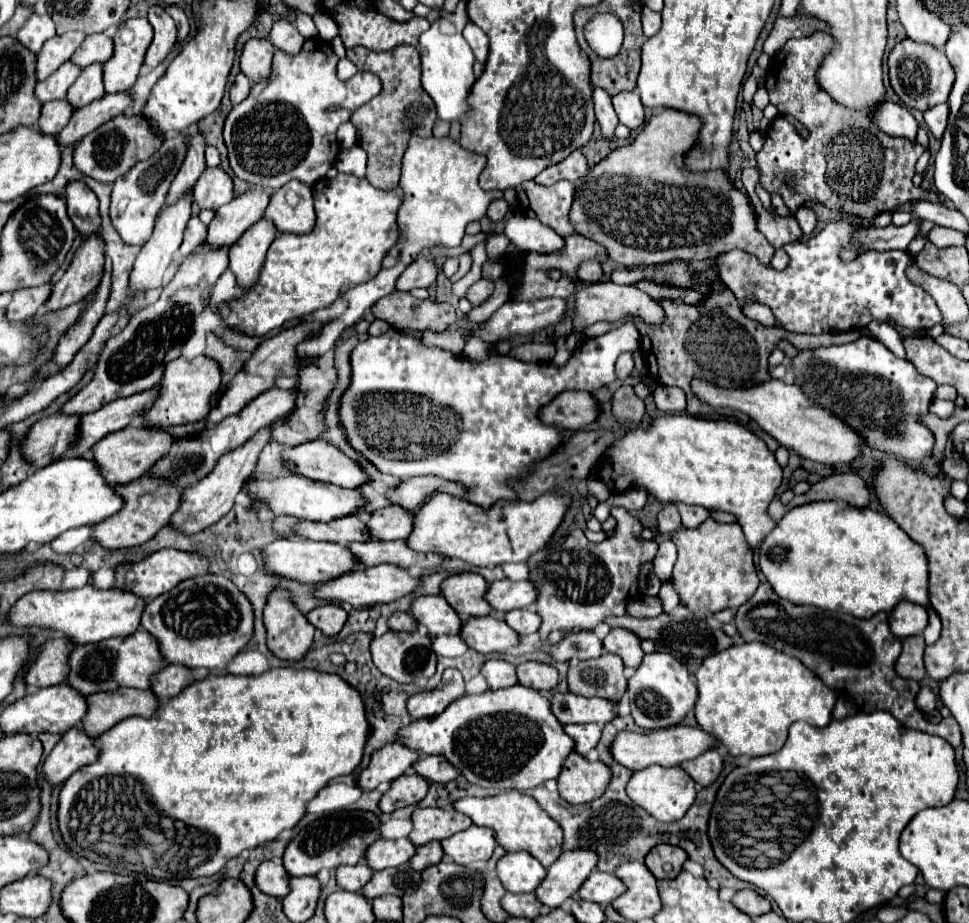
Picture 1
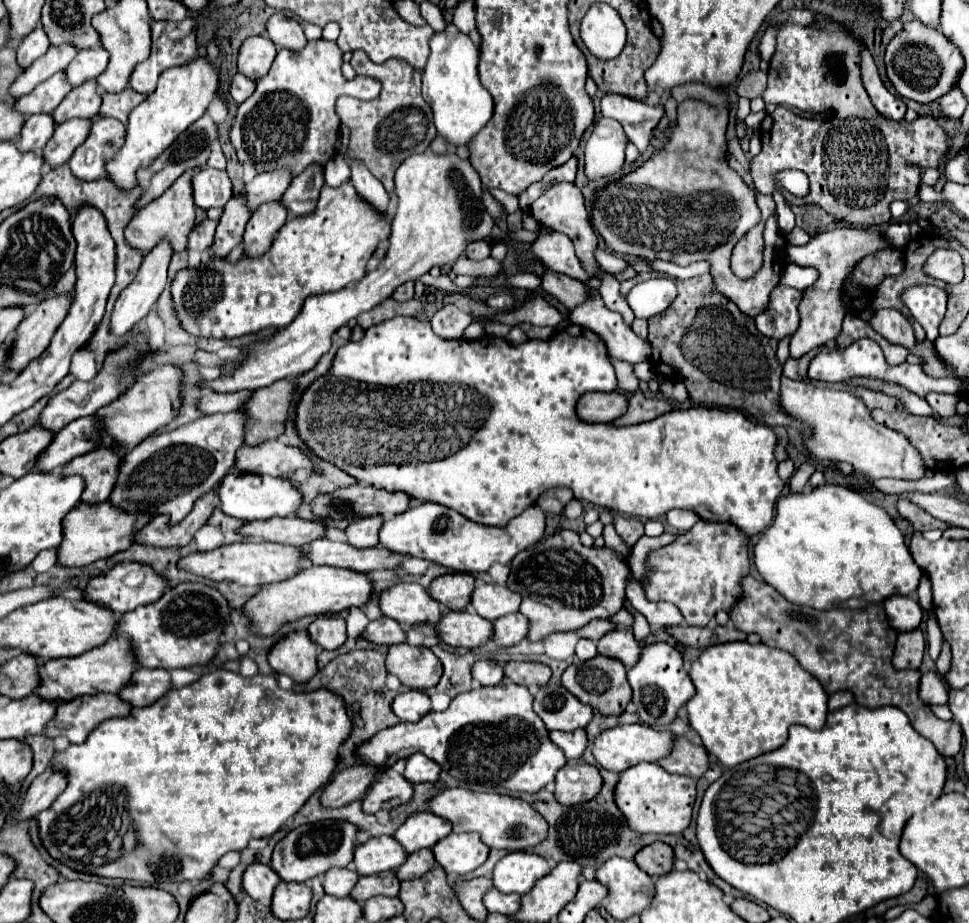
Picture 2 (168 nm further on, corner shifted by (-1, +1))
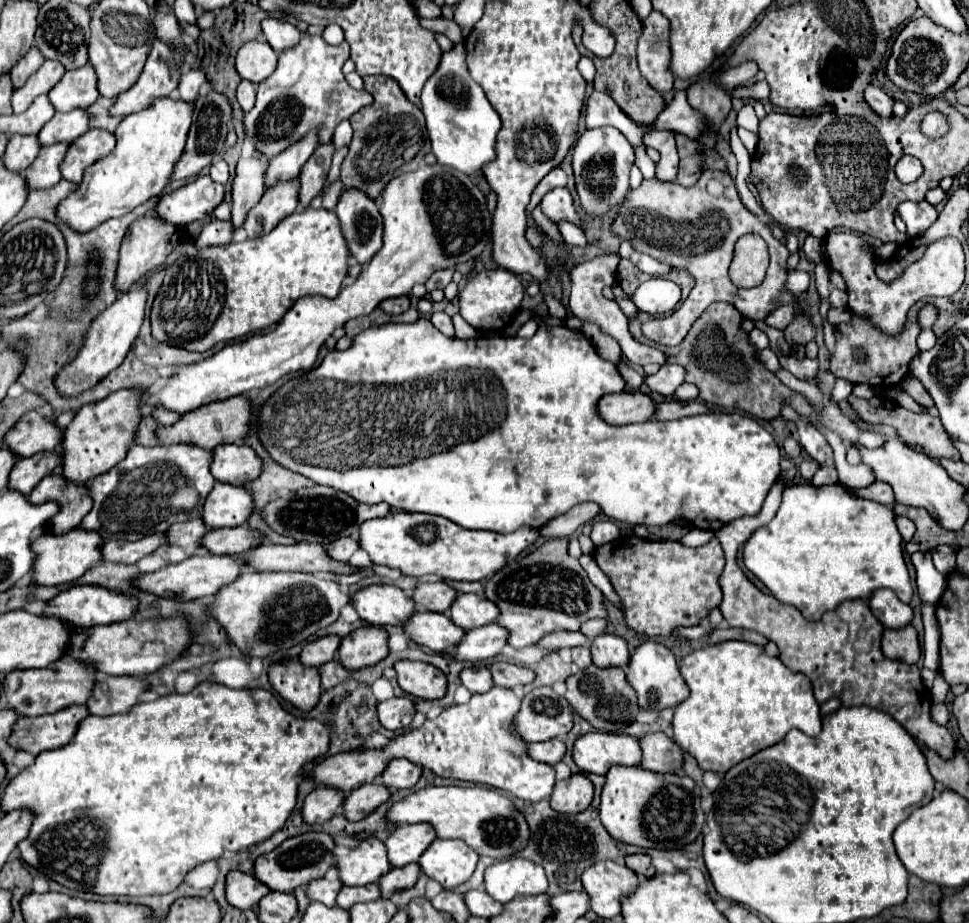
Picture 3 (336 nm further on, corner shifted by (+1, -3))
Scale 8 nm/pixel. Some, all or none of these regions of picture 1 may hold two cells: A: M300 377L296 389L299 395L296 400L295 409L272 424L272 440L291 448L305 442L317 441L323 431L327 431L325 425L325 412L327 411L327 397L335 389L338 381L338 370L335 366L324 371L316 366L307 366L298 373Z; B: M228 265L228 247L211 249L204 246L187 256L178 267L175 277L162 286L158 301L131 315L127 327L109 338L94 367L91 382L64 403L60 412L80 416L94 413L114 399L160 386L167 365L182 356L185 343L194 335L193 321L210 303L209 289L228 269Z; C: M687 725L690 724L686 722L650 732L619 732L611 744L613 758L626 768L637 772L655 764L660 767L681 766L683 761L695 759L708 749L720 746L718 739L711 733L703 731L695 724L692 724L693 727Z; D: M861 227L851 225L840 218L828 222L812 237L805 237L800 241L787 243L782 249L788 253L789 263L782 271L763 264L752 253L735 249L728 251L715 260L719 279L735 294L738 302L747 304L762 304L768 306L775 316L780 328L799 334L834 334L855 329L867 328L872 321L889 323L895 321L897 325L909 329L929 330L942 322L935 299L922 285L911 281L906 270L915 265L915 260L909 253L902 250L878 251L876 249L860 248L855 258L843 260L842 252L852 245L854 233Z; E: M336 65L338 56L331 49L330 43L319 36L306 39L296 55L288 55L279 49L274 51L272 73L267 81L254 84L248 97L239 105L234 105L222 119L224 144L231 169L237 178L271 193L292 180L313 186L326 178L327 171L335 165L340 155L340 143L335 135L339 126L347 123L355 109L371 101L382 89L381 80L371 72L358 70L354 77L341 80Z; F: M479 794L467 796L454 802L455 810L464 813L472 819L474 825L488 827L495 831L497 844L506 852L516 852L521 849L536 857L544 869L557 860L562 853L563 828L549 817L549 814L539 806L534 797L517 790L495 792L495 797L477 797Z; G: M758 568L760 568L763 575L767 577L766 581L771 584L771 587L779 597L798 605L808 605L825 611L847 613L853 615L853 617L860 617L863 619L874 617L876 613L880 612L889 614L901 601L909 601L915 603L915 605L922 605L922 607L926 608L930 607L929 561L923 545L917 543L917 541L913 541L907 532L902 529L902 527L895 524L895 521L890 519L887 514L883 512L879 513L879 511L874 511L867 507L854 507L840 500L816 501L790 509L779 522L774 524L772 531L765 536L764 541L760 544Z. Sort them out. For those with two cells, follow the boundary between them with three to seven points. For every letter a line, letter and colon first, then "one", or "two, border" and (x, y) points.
A: one
B: one
C: one
D: one
E: one
F: one
G: one

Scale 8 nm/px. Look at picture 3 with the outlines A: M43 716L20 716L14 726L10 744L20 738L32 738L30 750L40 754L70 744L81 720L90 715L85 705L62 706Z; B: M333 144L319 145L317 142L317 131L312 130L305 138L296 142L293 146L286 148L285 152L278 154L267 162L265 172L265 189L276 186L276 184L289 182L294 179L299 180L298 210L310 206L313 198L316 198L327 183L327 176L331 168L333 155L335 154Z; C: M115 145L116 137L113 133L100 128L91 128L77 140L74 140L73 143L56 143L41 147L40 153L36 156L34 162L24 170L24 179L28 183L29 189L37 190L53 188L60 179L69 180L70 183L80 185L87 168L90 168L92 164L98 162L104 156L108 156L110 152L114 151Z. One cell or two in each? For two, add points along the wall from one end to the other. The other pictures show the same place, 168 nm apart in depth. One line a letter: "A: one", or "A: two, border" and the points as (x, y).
A: one
B: two, border (319, 146), (301, 167), (298, 178)
C: two, border (69, 143), (67, 151), (59, 164), (62, 178)

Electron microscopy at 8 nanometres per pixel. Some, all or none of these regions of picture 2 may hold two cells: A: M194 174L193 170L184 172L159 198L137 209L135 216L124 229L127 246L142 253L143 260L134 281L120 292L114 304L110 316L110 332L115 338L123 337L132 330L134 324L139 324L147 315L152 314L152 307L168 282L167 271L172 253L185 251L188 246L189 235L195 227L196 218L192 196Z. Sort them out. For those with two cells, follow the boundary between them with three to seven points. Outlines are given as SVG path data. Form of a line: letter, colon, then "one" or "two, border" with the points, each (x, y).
A: two, border (173, 251), (165, 242), (161, 242), (143, 255)

